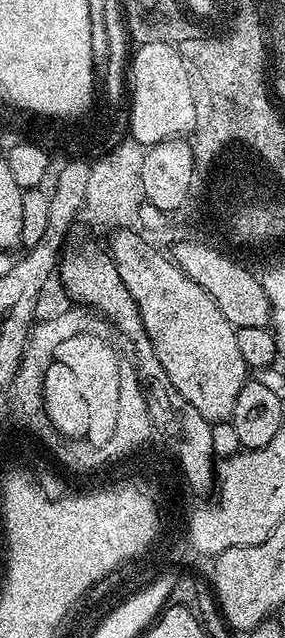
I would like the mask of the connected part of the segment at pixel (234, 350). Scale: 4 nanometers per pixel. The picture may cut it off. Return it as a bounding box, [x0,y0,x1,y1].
[109,241,247,420]

